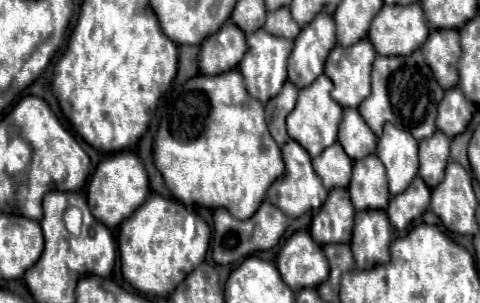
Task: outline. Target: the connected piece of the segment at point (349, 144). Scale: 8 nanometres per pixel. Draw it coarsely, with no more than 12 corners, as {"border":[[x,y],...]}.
{"border":[[346,108],[338,142],[352,160],[376,150],[376,136],[356,108]]}

